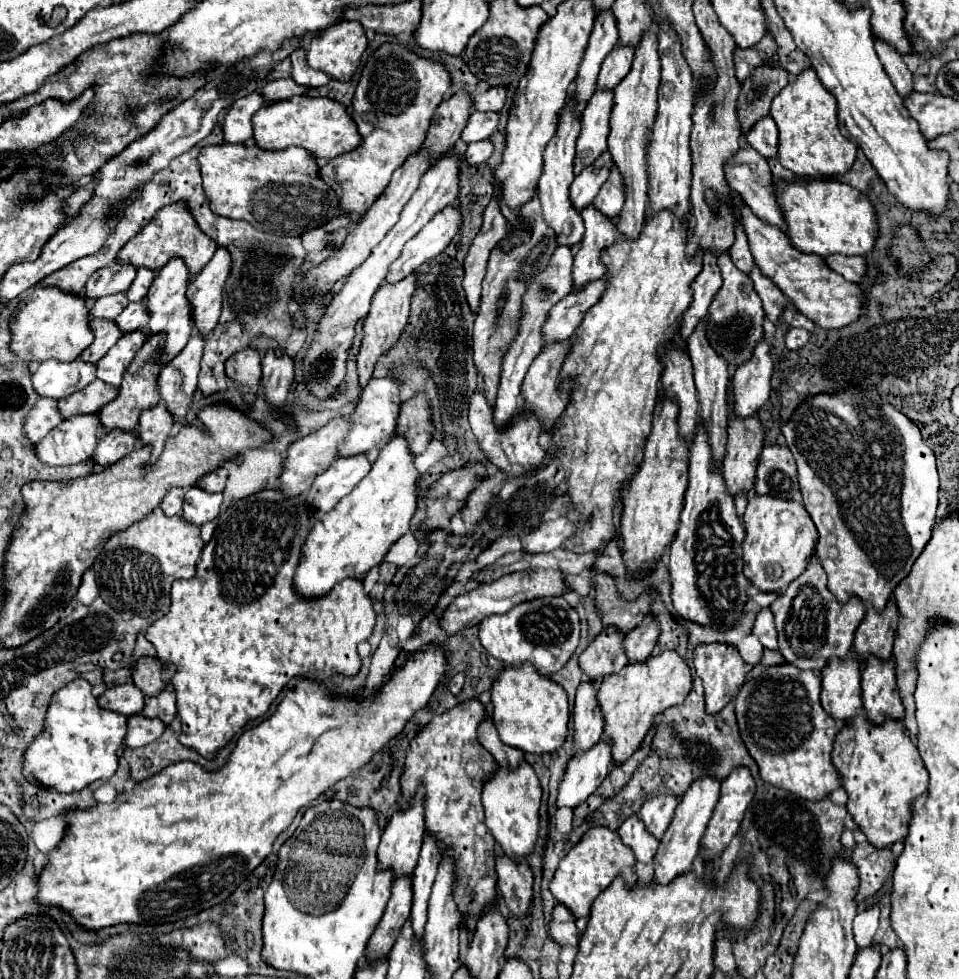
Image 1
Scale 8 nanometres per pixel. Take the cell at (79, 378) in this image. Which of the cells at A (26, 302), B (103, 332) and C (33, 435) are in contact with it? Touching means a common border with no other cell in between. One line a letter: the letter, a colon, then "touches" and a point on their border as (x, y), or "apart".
A: touches (59, 360)
B: touches (86, 361)
C: touches (48, 398)

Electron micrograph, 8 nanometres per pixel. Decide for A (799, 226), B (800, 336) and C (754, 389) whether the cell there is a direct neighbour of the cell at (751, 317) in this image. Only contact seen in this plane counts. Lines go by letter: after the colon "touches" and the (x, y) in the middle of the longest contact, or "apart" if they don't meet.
A: apart
B: apart
C: touches (750, 358)

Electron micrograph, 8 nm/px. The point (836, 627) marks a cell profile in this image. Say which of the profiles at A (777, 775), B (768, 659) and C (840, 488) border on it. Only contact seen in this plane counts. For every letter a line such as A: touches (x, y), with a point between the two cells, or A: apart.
A: touches (800, 668)
B: touches (780, 655)
C: touches (831, 591)

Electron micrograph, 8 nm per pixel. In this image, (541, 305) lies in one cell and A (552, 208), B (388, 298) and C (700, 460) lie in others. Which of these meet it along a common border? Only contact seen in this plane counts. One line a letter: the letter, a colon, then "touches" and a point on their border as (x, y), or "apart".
A: touches (566, 247)
B: apart
C: apart

